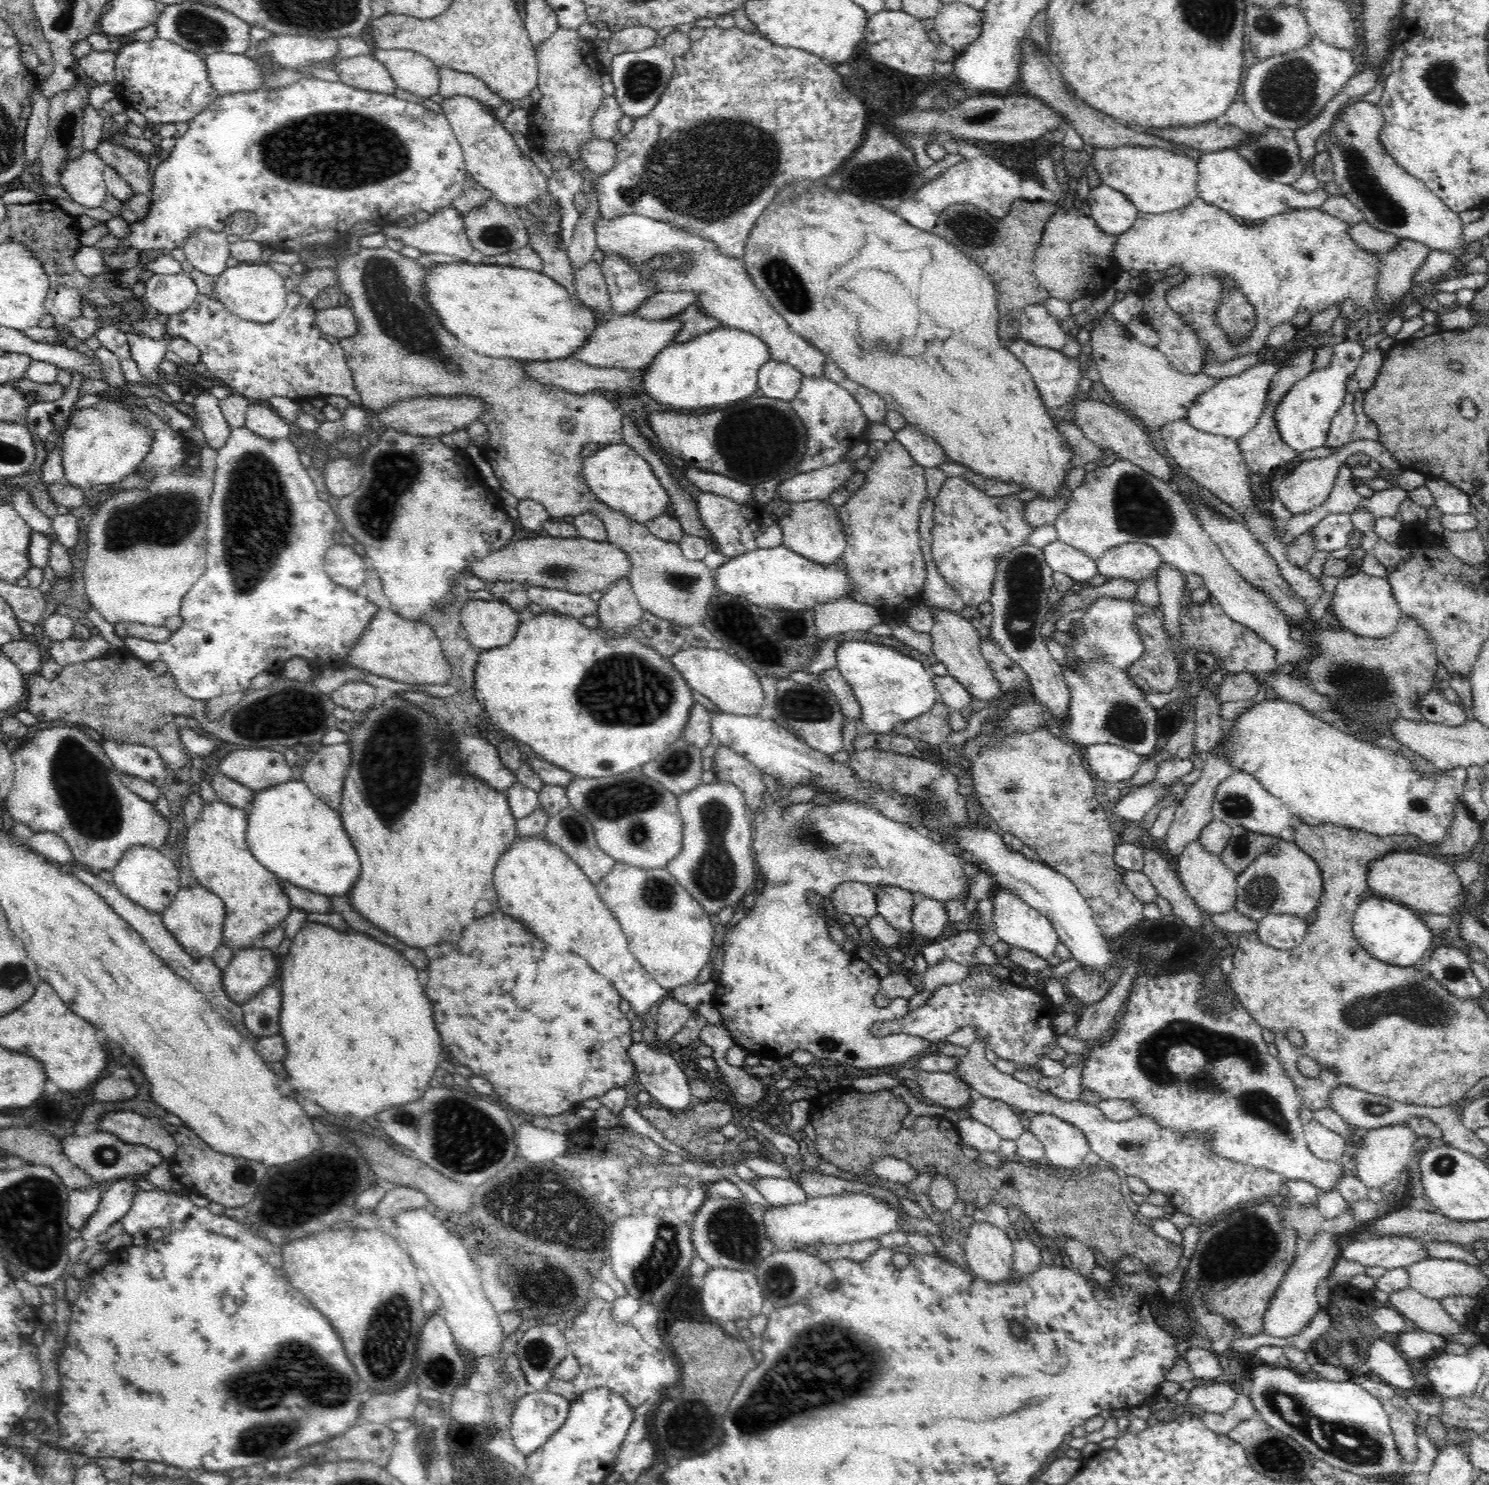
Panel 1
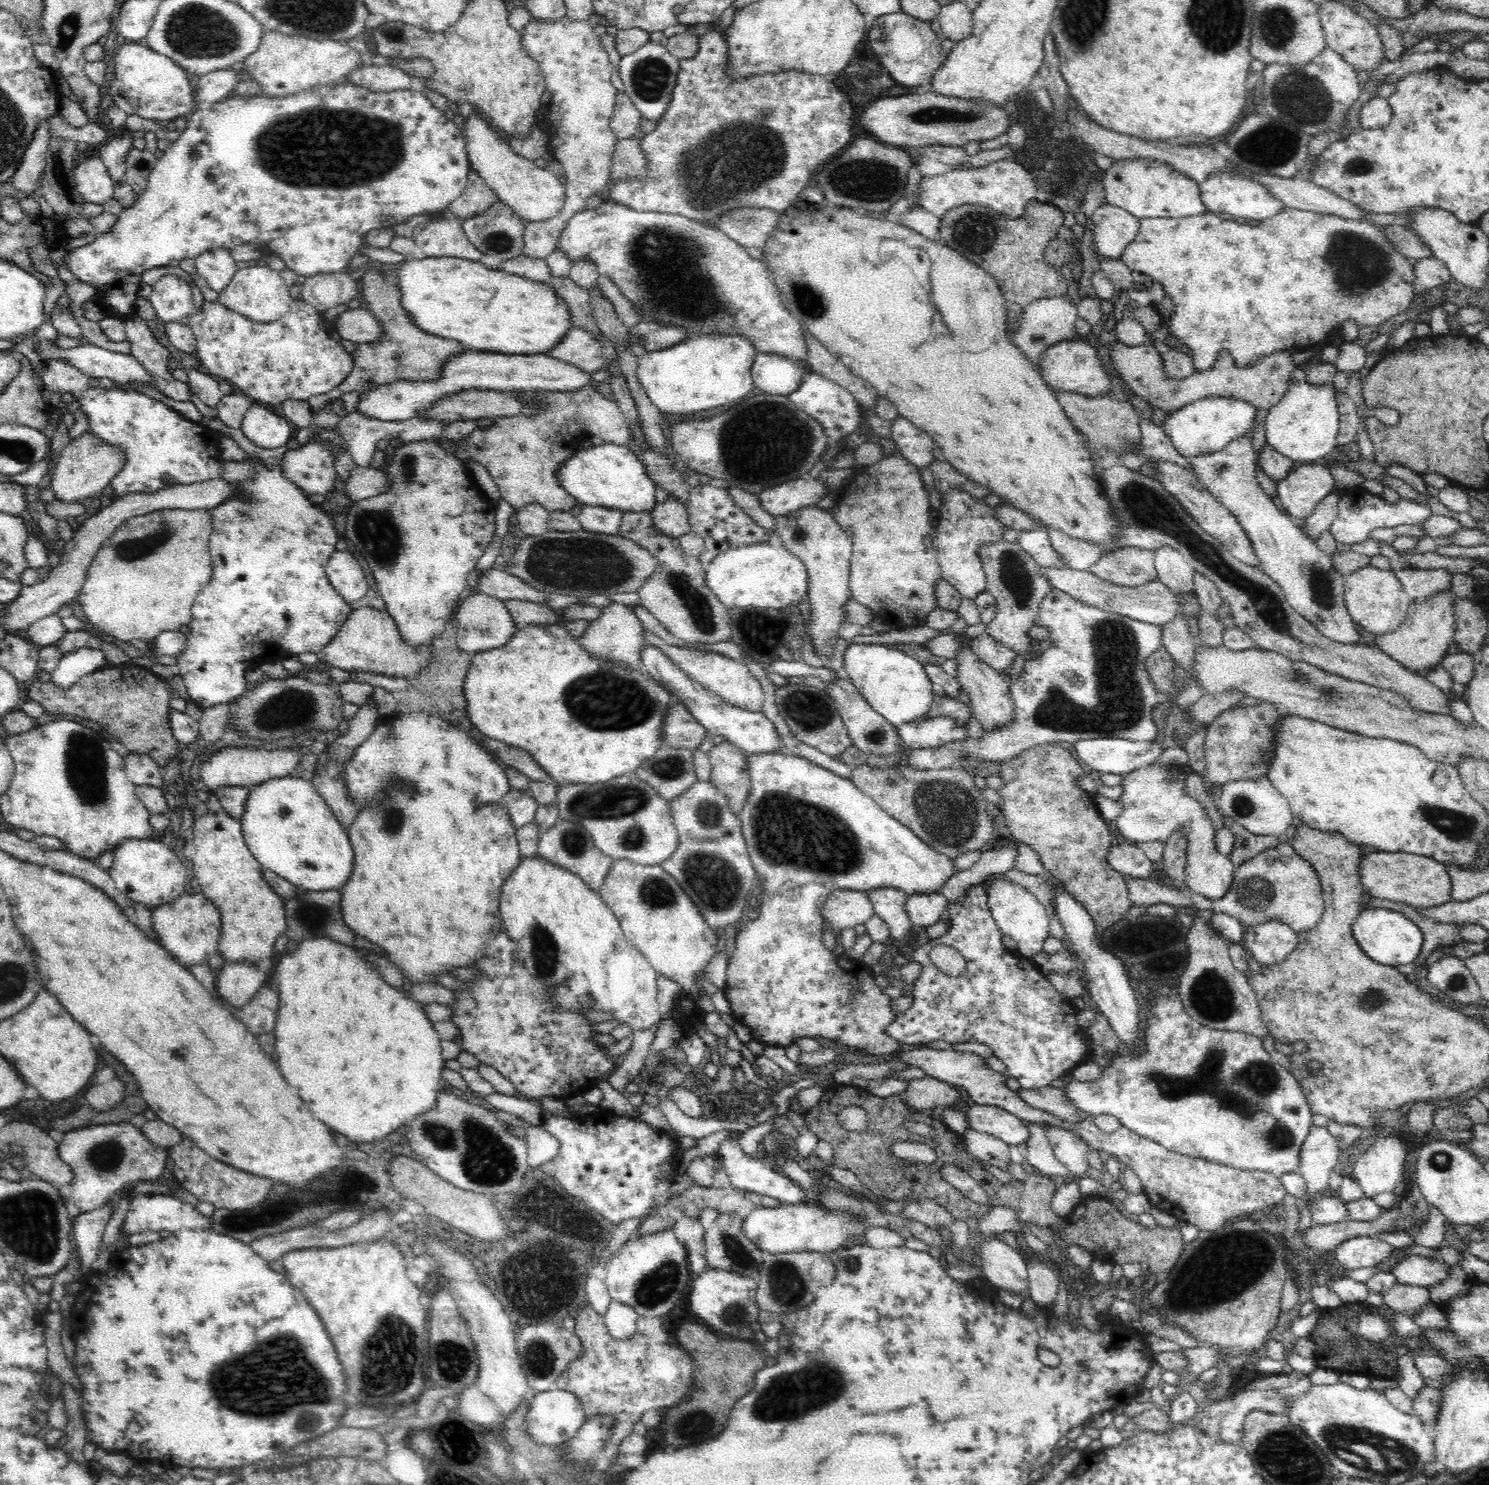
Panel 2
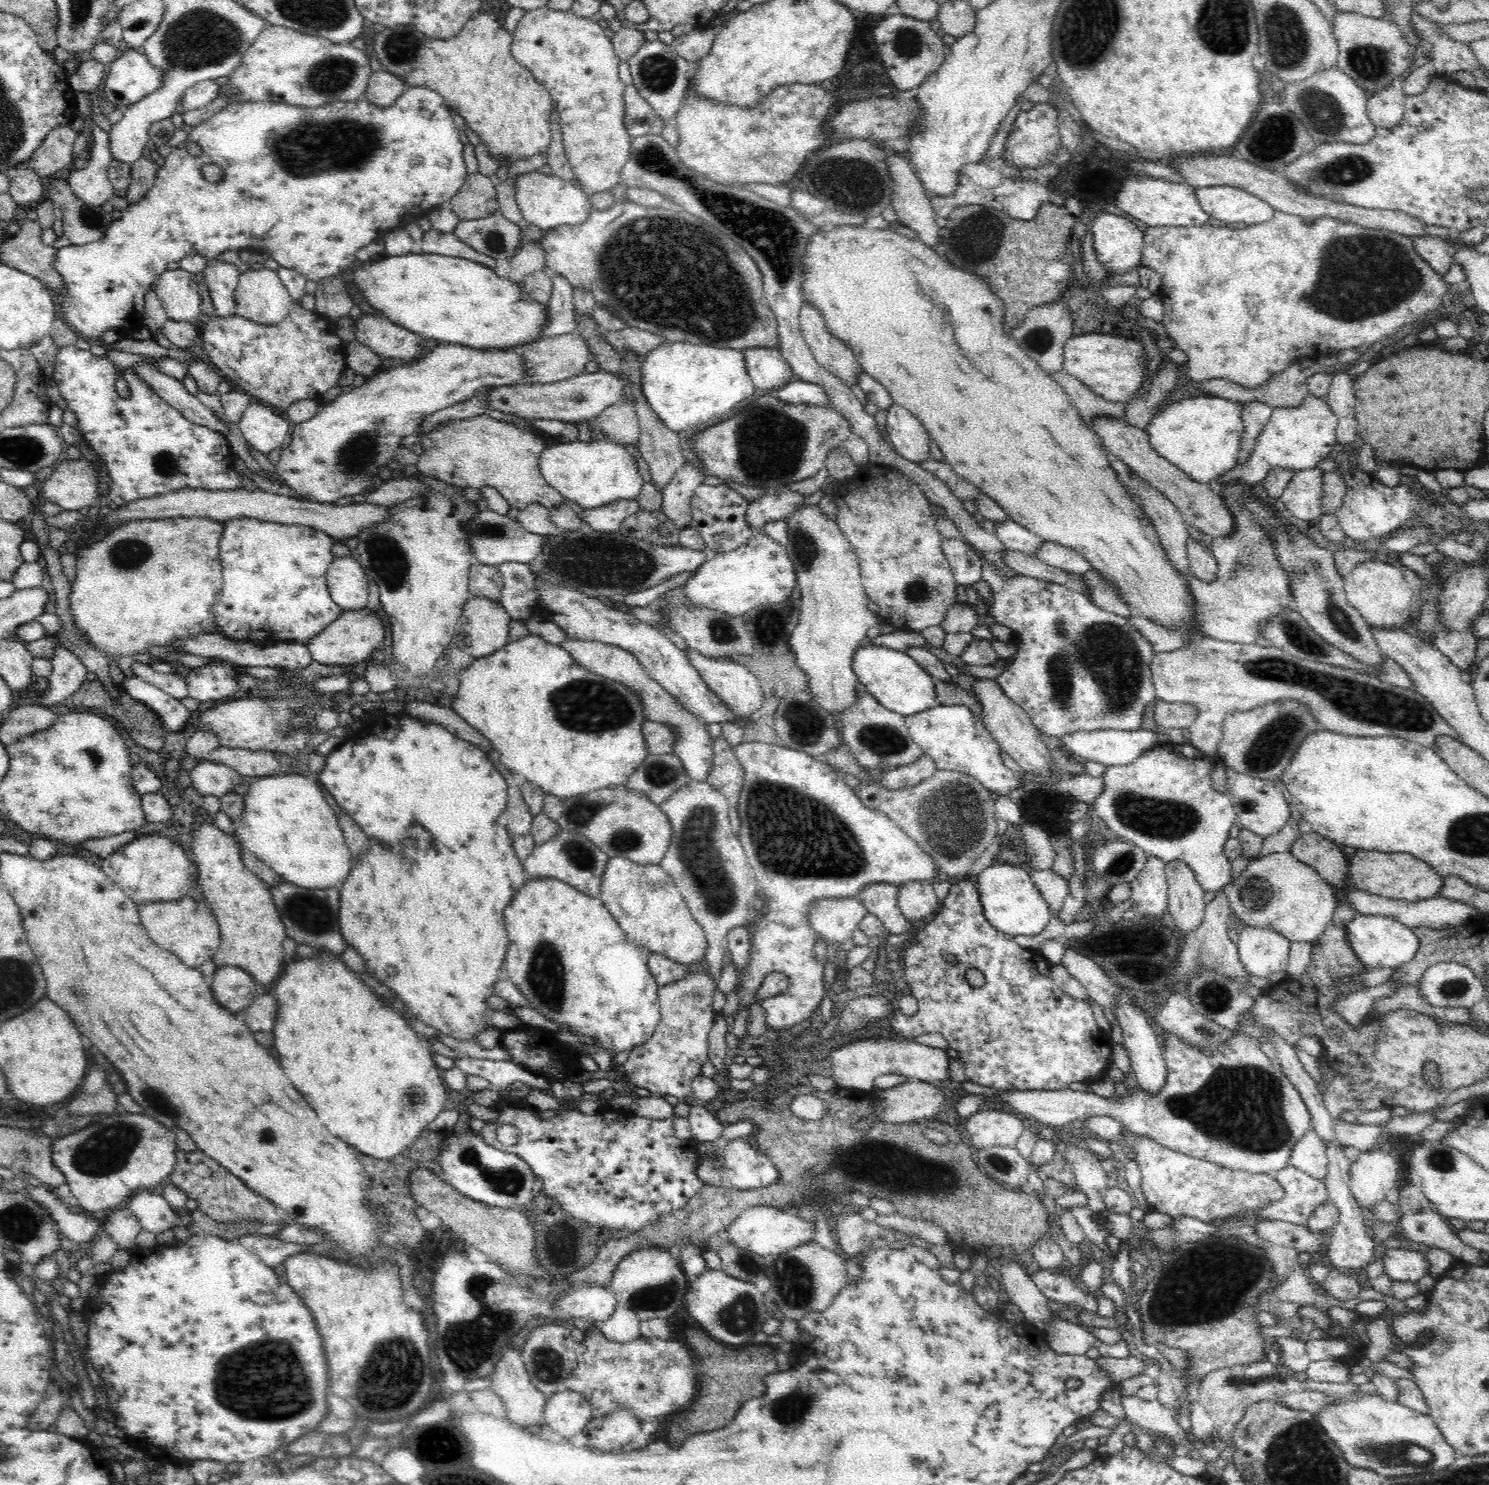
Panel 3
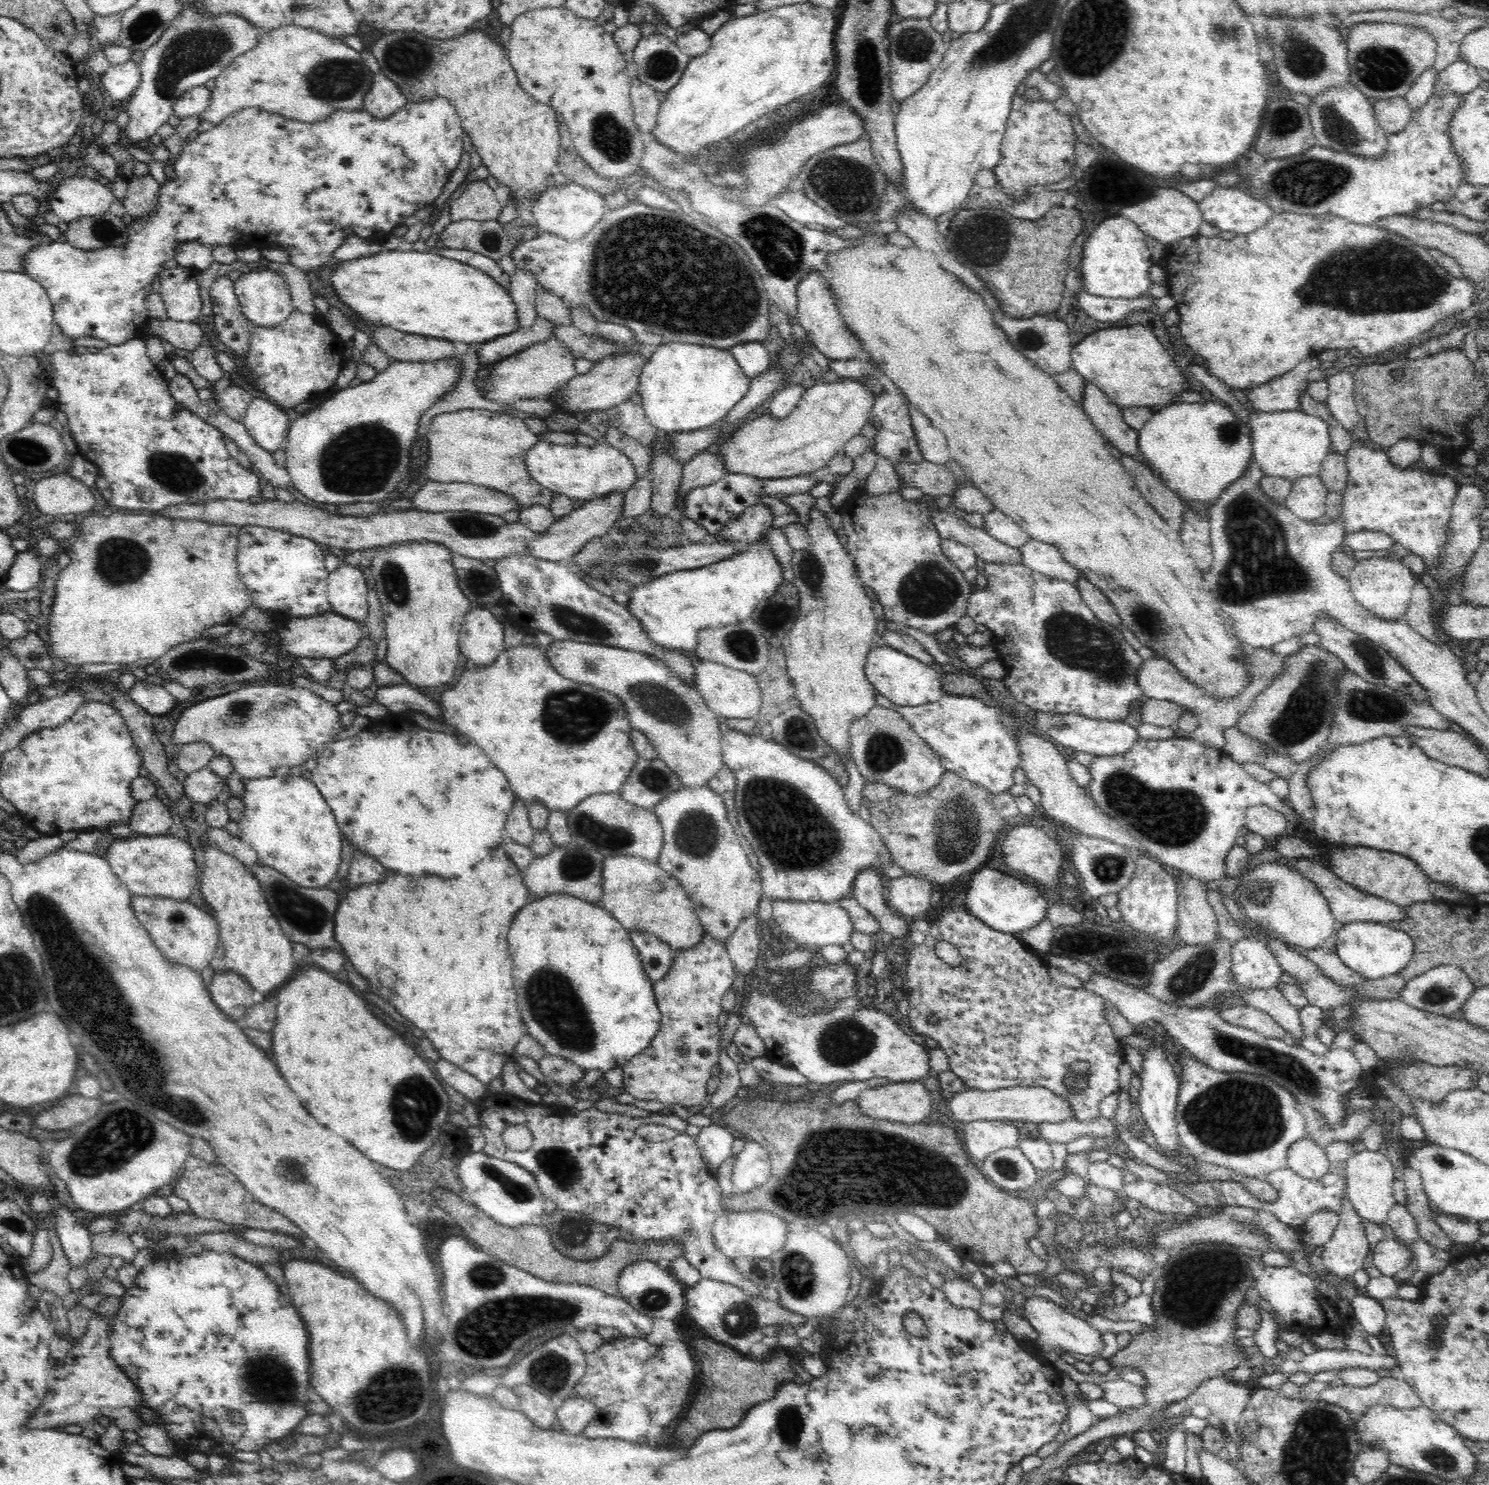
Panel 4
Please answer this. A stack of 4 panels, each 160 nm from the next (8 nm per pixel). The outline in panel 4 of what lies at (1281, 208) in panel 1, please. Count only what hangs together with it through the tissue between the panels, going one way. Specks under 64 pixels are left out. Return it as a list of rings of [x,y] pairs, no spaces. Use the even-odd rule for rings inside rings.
[[[1218,188],[1199,203],[1203,220],[1222,232],[1248,234],[1264,226],[1276,212],[1264,201],[1238,188]]]

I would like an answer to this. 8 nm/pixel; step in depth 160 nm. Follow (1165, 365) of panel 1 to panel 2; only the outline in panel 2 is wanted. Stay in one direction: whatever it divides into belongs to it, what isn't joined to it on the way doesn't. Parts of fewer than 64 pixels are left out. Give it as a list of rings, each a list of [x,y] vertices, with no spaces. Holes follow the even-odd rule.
[[[1119,341],[1108,344],[1111,356],[1111,367],[1118,372],[1122,380],[1133,392],[1141,396],[1157,411],[1157,415],[1172,414],[1181,406],[1200,400],[1219,396],[1220,398],[1239,398],[1253,404],[1256,408],[1268,410],[1280,402],[1290,386],[1297,383],[1300,375],[1299,368],[1292,359],[1291,351],[1276,352],[1256,360],[1248,368],[1235,365],[1230,354],[1221,354],[1212,370],[1195,371],[1192,376],[1182,380],[1172,380],[1166,376],[1161,354],[1154,346],[1142,343],[1138,346],[1128,346]]]

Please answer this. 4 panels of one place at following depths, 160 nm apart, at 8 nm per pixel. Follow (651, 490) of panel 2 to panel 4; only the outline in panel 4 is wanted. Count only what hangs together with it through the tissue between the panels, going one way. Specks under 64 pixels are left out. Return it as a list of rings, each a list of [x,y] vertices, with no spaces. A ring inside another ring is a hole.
[[[539,441],[532,446],[531,450],[528,450],[524,463],[534,481],[548,488],[552,493],[569,499],[589,501],[608,496],[612,492],[626,492],[638,480],[632,460],[620,450],[605,443],[589,448],[581,445],[562,446],[562,444]]]

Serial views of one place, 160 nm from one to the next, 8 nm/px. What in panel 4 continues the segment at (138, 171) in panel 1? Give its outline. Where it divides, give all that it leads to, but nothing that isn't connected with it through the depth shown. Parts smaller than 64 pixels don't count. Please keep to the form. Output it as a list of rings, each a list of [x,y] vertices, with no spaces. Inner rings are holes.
[[[149,174],[130,177],[126,194],[121,201],[126,213],[130,214],[135,220],[143,217],[148,219],[153,214],[152,210],[158,204],[160,188],[159,182]]]

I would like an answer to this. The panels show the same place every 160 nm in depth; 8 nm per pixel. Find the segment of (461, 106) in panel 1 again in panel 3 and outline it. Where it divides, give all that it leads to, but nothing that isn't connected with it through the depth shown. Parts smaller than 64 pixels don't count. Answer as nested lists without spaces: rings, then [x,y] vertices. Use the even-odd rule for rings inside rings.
[[[539,170],[518,177],[515,188],[516,202],[524,219],[544,232],[565,225],[583,224],[588,221],[594,209],[589,200],[590,197],[580,189],[578,184],[565,181],[554,174],[546,175]]]

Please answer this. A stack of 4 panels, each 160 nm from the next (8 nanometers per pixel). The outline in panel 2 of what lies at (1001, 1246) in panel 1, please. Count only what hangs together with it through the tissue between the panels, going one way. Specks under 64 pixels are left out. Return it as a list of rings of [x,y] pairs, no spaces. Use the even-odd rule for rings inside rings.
[[[999,1236],[985,1238],[980,1244],[983,1267],[982,1279],[994,1288],[1000,1288],[1031,1298],[1028,1288],[1028,1269],[1025,1256],[1019,1248],[1010,1247]]]

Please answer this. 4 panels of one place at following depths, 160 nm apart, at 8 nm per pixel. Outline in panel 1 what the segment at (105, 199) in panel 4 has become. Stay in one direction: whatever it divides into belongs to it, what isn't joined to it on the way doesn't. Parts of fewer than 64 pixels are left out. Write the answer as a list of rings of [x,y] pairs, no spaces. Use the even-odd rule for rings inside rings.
[[[85,150],[80,158],[66,162],[60,174],[62,188],[70,194],[72,201],[86,208],[98,208],[108,196],[103,179],[104,167],[98,153]]]

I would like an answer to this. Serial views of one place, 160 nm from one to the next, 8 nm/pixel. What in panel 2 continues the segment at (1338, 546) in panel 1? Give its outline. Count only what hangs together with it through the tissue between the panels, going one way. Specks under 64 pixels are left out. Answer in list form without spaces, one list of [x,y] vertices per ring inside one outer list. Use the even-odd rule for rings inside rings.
[[[1361,486],[1350,491],[1341,492],[1341,500],[1338,502],[1338,514],[1329,529],[1337,543],[1356,544],[1370,538],[1370,532],[1376,528],[1392,528],[1398,525],[1419,525],[1432,515],[1429,506],[1422,506],[1418,502],[1408,499],[1400,499],[1390,504],[1371,492],[1365,492]]]

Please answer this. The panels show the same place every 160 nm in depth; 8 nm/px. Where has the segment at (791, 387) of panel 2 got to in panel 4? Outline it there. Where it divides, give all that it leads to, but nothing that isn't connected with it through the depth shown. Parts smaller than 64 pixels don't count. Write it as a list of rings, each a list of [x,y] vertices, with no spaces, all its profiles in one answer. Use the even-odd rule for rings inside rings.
[[[760,341],[738,343],[729,348],[729,351],[750,379],[761,375],[772,362],[770,353]]]

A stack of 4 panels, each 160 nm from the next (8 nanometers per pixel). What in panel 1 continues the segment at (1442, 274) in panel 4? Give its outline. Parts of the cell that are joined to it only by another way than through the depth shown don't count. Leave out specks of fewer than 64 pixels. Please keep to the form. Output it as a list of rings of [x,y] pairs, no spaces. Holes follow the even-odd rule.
[[[1199,195],[1194,198],[1184,209],[1163,214],[1149,214],[1138,212],[1138,217],[1132,228],[1117,238],[1113,257],[1120,271],[1168,270],[1172,266],[1180,266],[1181,274],[1185,280],[1178,286],[1173,286],[1166,292],[1165,300],[1170,308],[1183,318],[1197,334],[1207,349],[1212,352],[1213,362],[1226,364],[1234,358],[1258,352],[1267,344],[1268,336],[1275,324],[1292,322],[1300,308],[1304,308],[1311,315],[1324,312],[1334,304],[1342,304],[1349,298],[1355,308],[1366,310],[1374,314],[1378,310],[1378,280],[1380,280],[1380,260],[1382,254],[1368,251],[1356,244],[1350,237],[1350,225],[1340,218],[1325,214],[1321,208],[1304,208],[1266,218],[1262,223],[1253,224],[1251,227],[1239,224],[1232,216],[1214,206],[1204,202]],[[1222,277],[1233,280],[1237,289],[1248,299],[1255,309],[1257,323],[1254,330],[1237,345],[1232,345],[1222,327],[1216,323],[1218,308],[1222,306]]]

